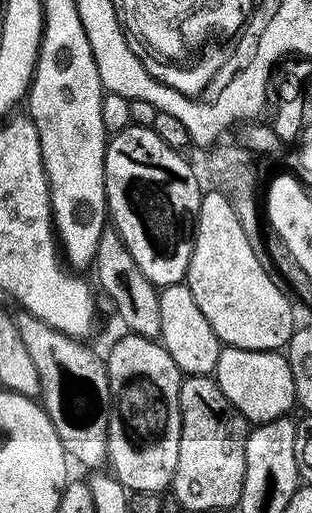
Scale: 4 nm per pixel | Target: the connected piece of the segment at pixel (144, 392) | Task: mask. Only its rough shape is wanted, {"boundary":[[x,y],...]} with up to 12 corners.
{"boundary":[[163,342],[106,353],[107,465],[160,494],[178,468],[182,375]]}

